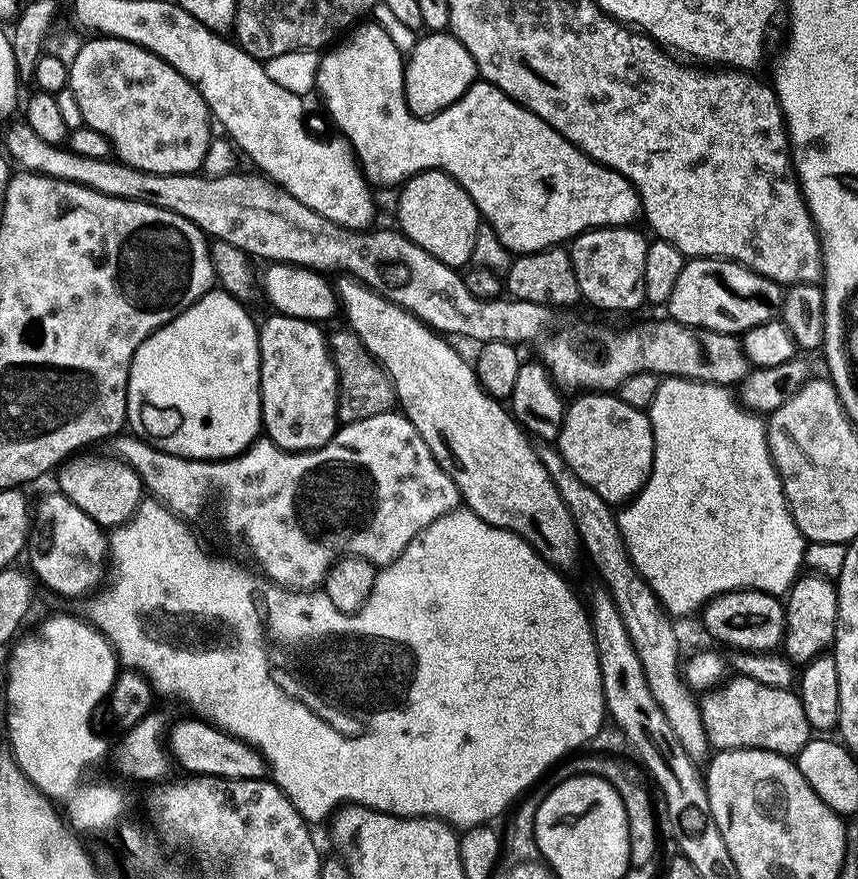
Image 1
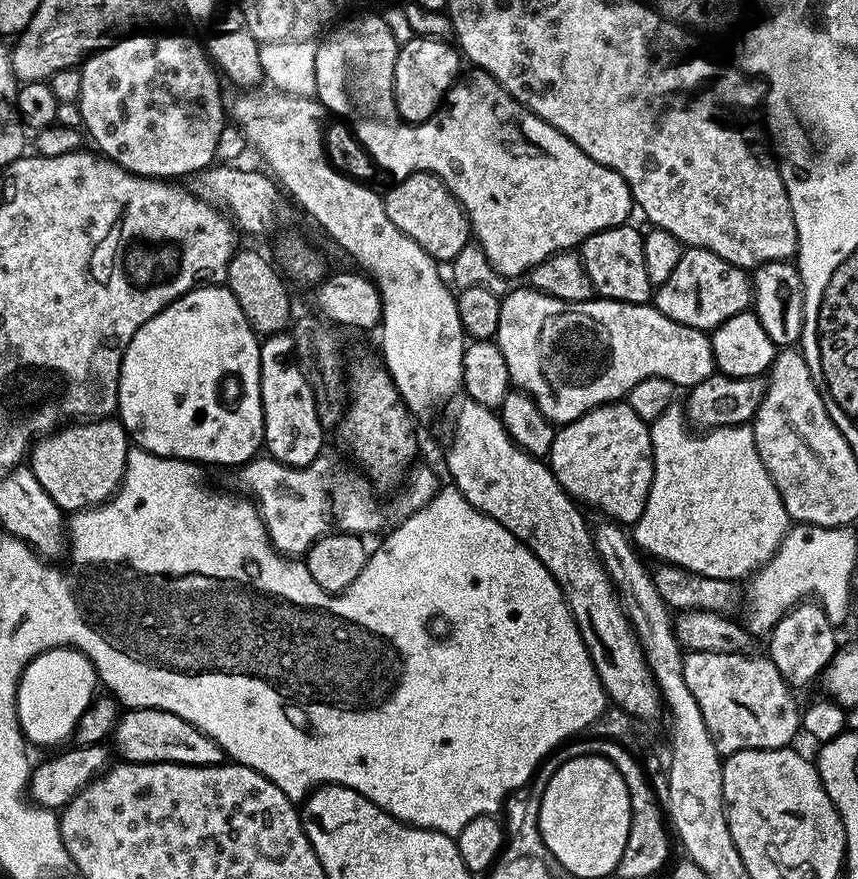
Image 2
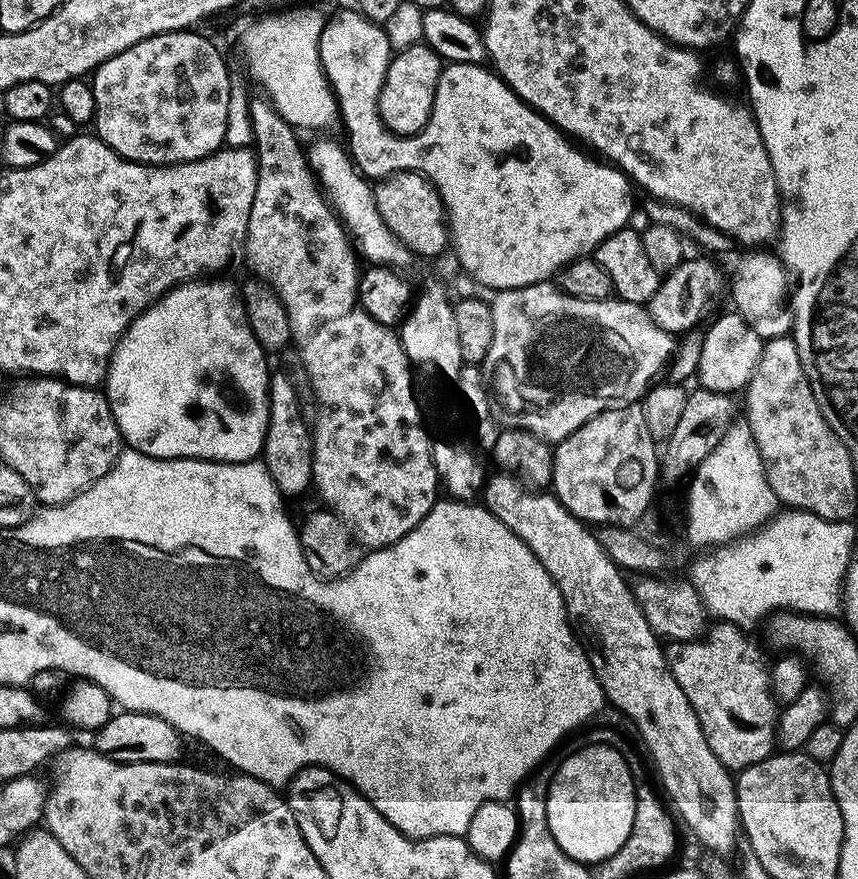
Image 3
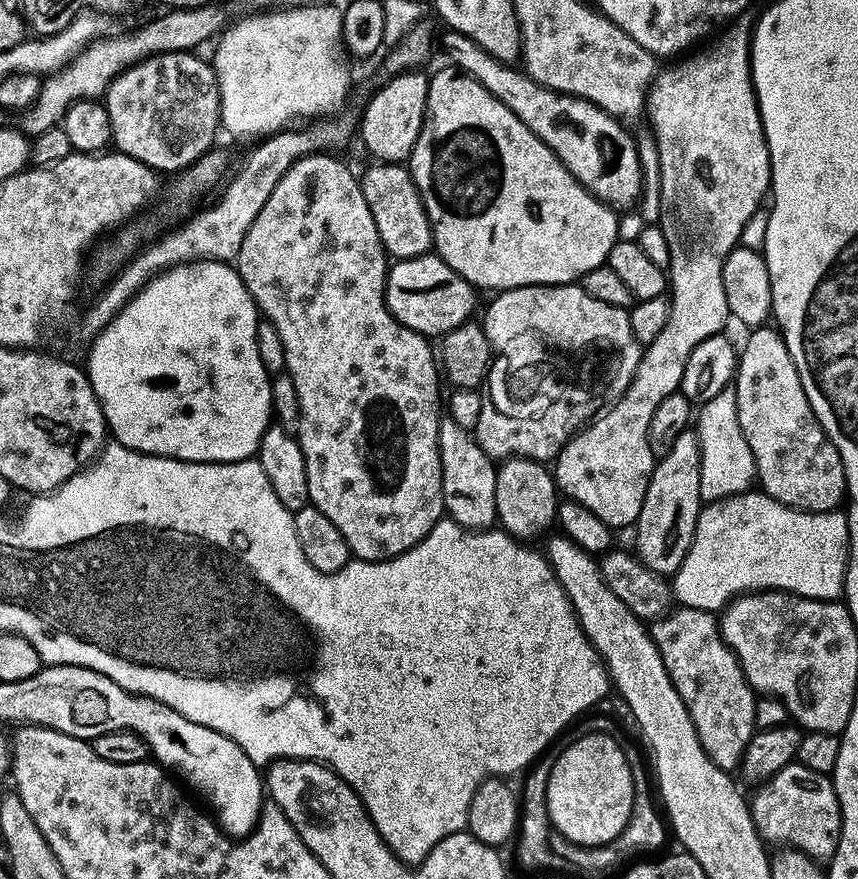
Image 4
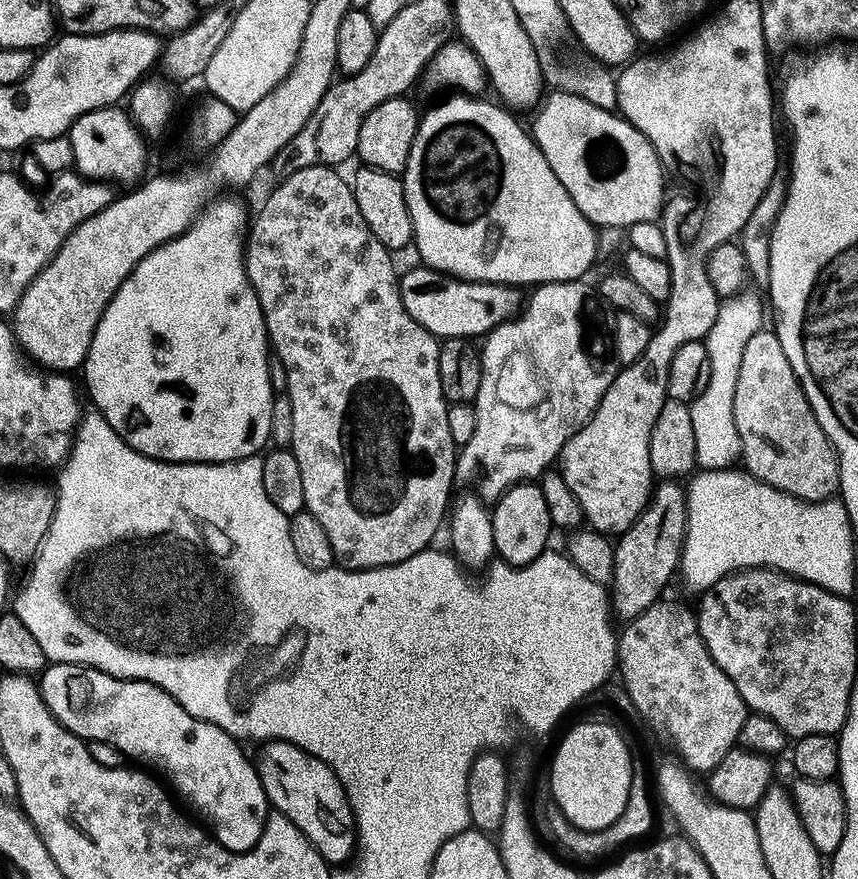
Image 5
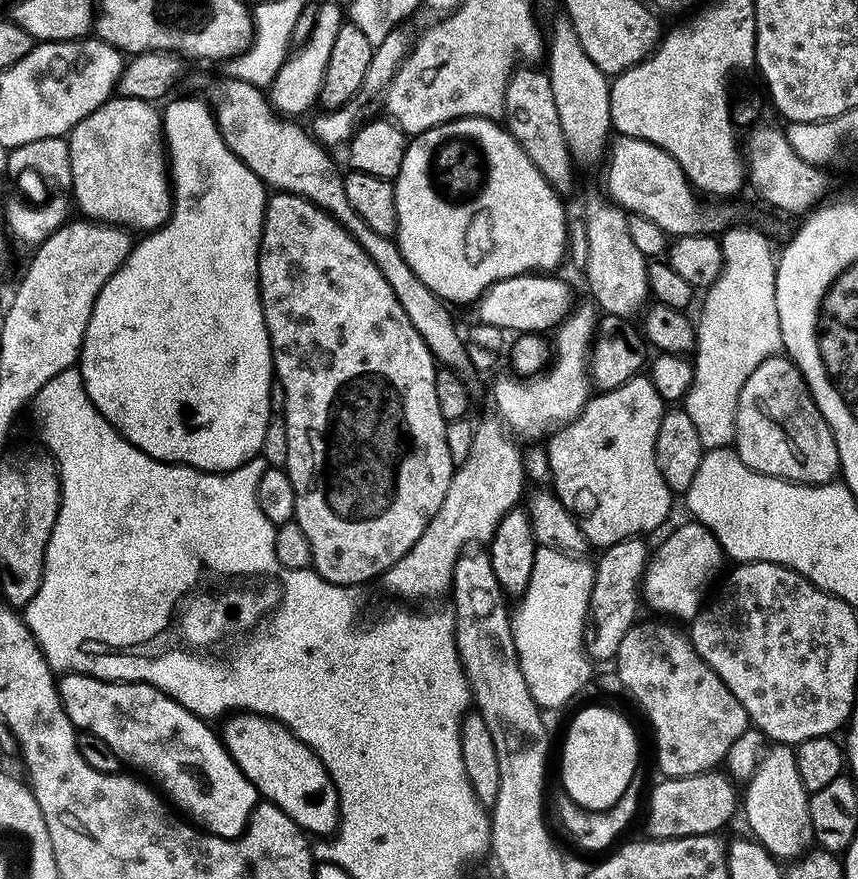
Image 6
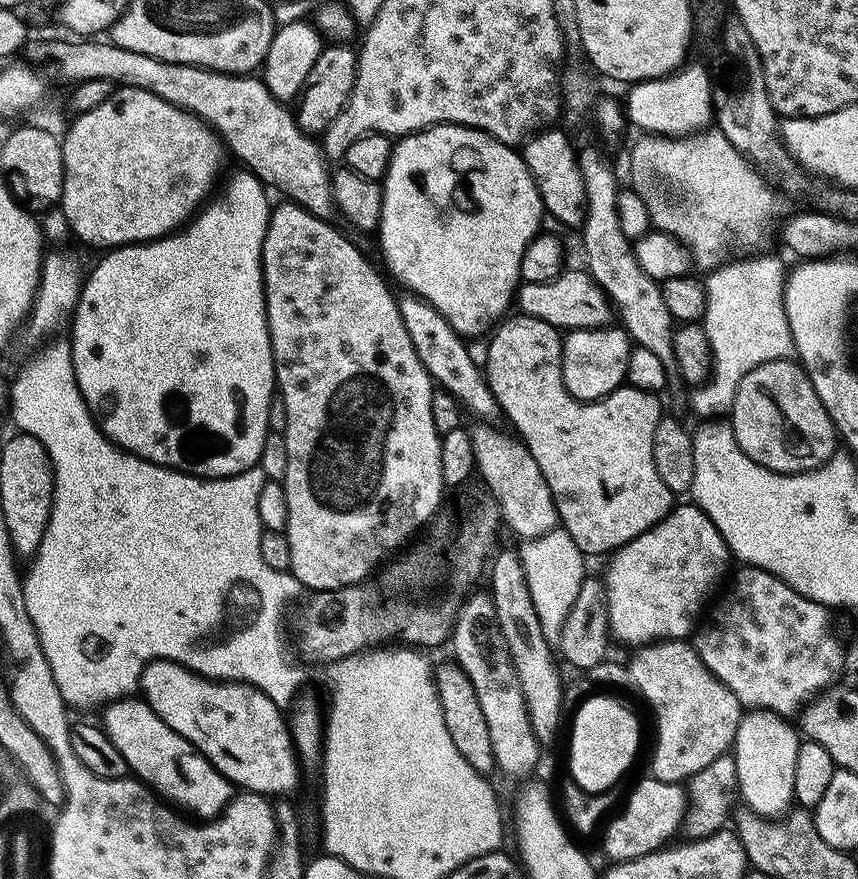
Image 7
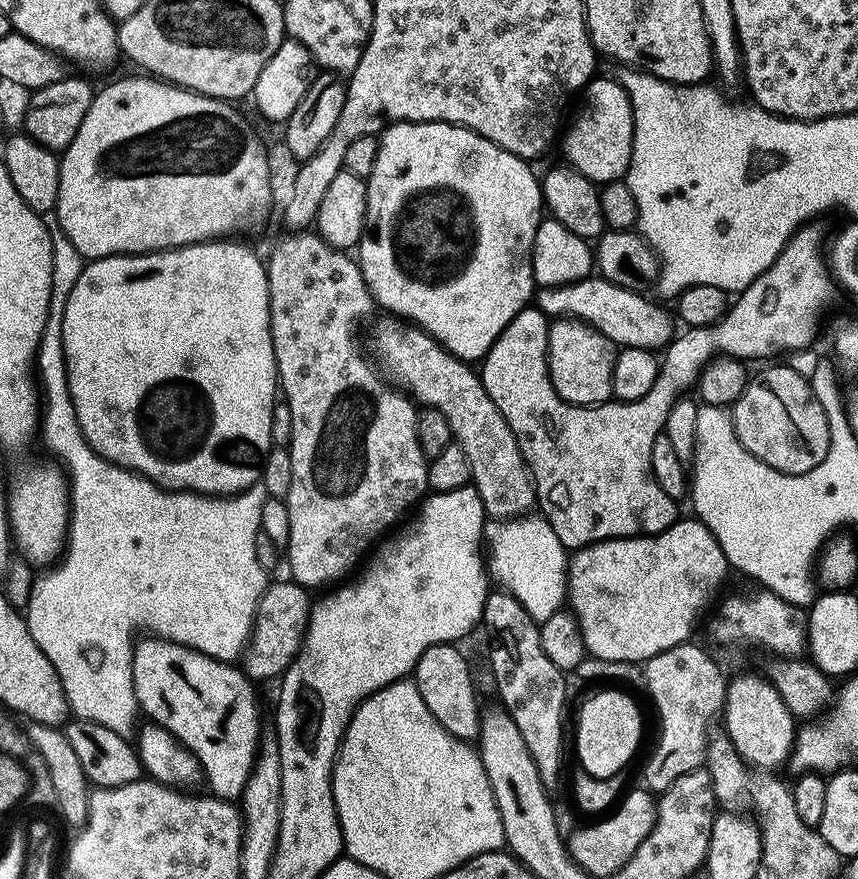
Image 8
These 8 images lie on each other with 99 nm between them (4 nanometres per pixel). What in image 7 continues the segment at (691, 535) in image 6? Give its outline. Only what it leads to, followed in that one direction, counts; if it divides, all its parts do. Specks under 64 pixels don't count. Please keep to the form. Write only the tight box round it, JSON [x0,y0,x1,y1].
[602,503,718,646]

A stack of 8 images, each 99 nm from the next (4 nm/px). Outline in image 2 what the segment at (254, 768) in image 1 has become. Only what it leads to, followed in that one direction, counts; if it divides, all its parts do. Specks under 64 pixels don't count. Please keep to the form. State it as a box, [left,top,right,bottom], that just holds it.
[110,708,226,766]

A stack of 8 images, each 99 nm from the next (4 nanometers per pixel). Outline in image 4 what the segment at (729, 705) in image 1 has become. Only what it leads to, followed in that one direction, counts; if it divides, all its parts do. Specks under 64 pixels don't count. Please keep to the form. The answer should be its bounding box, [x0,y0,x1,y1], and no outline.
[650,607,758,773]

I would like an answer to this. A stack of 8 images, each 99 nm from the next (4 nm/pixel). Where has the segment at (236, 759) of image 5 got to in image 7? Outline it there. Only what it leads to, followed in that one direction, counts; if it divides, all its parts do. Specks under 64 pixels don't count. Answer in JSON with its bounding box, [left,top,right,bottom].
[103,700,234,822]

